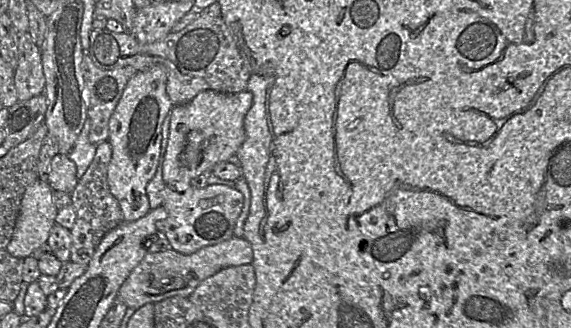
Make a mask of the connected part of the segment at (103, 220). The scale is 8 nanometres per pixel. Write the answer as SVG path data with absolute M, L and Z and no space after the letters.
M105 141L96 145L95 156L84 175L78 180L71 195L71 205L76 212L76 220L71 229L72 247L70 261L88 265L102 238L111 230L124 222L121 208L110 192L107 172L112 156L111 145Z

